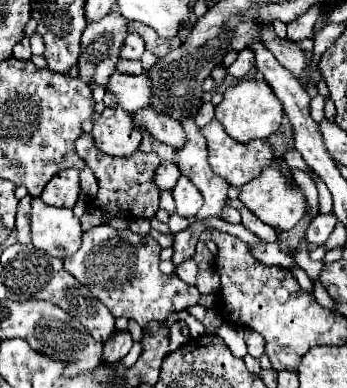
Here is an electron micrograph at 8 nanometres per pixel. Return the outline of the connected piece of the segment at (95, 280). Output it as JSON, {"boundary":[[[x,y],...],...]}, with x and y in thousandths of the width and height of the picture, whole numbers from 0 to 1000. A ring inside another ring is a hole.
{"boundary":[[[288,577],[236,598],[236,634],[184,670],[184,691],[225,727],[254,737],[329,820],[386,820],[403,840],[421,840],[438,825],[473,830],[576,768],[565,737],[542,737],[519,716],[461,701],[461,644],[438,608],[398,608],[375,593],[346,598],[311,577]]]}

